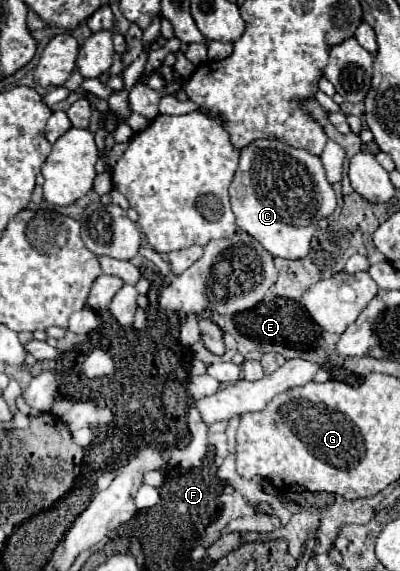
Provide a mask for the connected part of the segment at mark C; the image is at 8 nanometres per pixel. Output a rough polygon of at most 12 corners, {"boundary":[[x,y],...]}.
{"boundary":[[273,138],[241,150],[237,226],[309,254],[337,206],[321,158]]}

